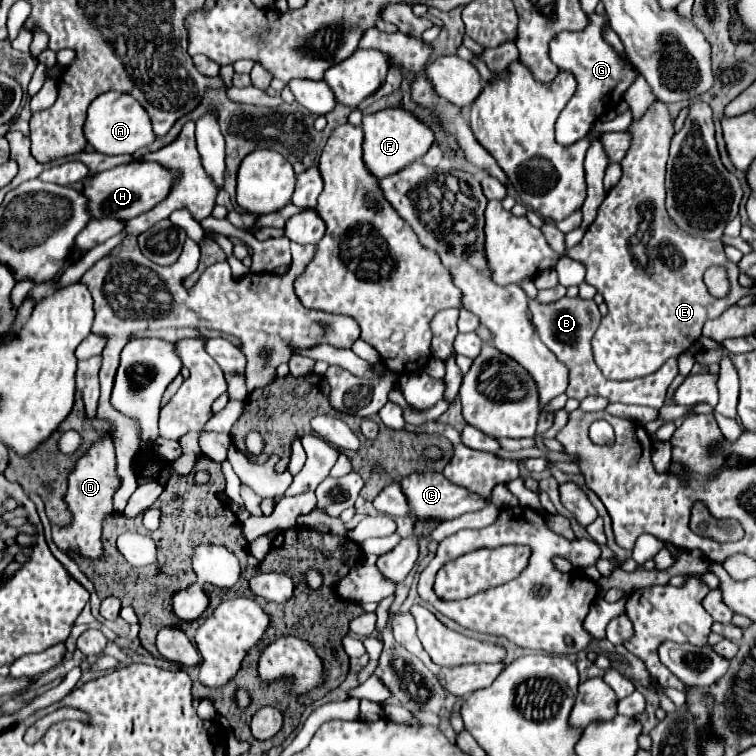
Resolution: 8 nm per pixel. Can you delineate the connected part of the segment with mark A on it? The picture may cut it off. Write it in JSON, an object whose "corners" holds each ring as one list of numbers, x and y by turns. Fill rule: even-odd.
{"corners":[[118,91,102,93,90,103,88,117,84,123,84,137,94,151,106,153,106,155,122,155,122,153,132,155,140,147,156,139,152,125,150,125,150,117,144,111,144,107,132,95,118,93]]}

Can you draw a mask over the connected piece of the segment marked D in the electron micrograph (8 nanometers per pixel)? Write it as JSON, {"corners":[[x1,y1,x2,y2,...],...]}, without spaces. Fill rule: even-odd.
{"corners":[[104,437,100,443,94,443,92,449,82,459,78,459,74,471,68,475,66,503,68,503,68,509,74,513,74,521,68,529,60,529,52,525,54,543,62,551,76,549,90,559,102,557,101,534,104,515,112,513,112,497,118,491,118,487,120,487,120,477,116,473,114,443,110,437]]}

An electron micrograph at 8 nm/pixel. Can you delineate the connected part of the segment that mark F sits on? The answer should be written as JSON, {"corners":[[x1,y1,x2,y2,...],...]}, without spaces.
{"corners":[[384,109,378,113,366,115,362,121,362,129,364,129,364,145,362,145,364,163,366,163,366,169,376,179,382,179,386,175,398,173,400,169,408,167,412,161,420,159,434,141,432,131,404,109]]}

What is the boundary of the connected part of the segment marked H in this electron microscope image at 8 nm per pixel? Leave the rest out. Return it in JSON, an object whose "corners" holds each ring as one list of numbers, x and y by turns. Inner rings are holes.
{"corners":[[128,163,88,177,84,181,82,193,86,193,86,209,90,211,90,217,102,219,102,215,110,215,114,219,128,221,160,203,174,185,174,179,176,175,172,171,166,171,158,163]]}

